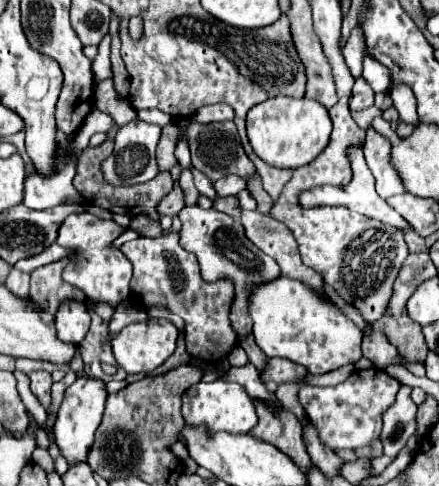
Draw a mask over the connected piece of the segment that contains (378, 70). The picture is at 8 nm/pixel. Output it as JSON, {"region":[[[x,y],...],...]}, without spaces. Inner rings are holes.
{"region":[[[368,55],[364,59],[364,73],[362,73],[362,77],[372,85],[372,89],[376,93],[388,93],[390,87],[392,87],[390,71],[382,63],[378,63],[376,59],[372,59]]]}

